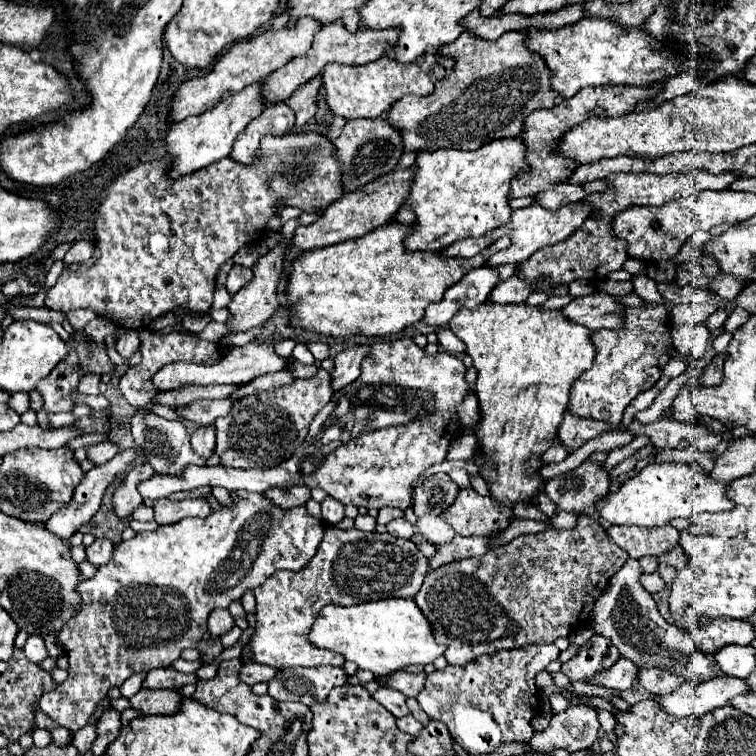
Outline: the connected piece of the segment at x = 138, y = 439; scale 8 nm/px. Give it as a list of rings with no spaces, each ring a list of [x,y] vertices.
[[[136,410],[130,416],[130,430],[132,430],[132,438],[134,442],[146,452],[146,460],[150,462],[150,466],[158,472],[158,474],[182,474],[182,468],[188,464],[204,464],[204,458],[196,456],[190,448],[190,436],[186,432],[186,428],[180,422],[172,422],[166,418],[160,418],[154,412],[144,412],[144,410]]]

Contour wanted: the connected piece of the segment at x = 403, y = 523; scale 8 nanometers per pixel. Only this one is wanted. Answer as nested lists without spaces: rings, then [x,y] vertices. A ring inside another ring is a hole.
[[[406,518],[392,520],[386,524],[386,528],[392,536],[398,536],[398,538],[412,538],[412,534],[414,534],[414,526]]]

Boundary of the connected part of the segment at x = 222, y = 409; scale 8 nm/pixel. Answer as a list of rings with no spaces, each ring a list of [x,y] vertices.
[[[226,398],[226,400],[196,400],[196,402],[188,404],[188,406],[176,408],[176,412],[182,418],[188,418],[192,422],[212,424],[222,414],[228,414],[230,406],[234,406],[234,400],[230,400],[230,398]]]

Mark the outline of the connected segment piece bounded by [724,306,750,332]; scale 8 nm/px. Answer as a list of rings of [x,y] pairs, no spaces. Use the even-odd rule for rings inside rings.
[[[734,308],[732,310],[732,314],[730,314],[727,320],[724,323],[724,329],[728,330],[728,332],[734,332],[734,330],[738,330],[744,322],[746,322],[746,318],[748,318],[750,314],[744,310],[744,308]]]

